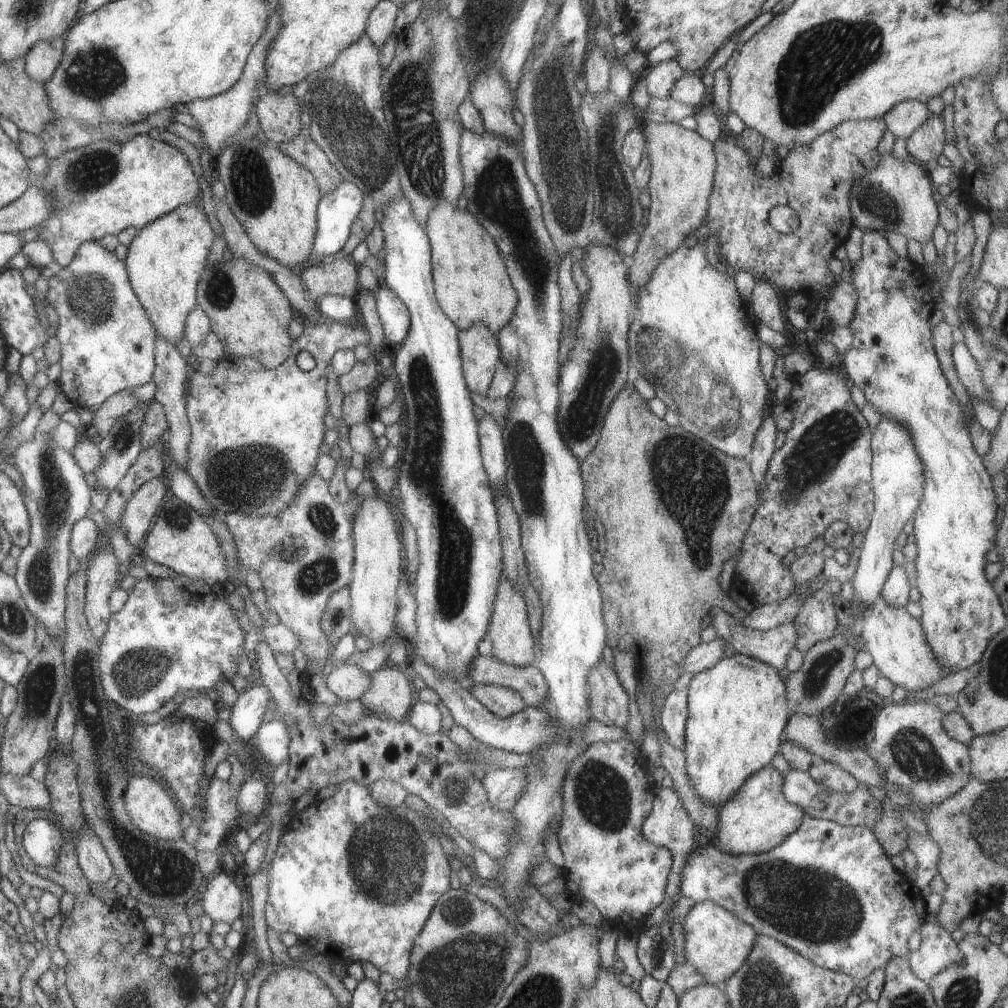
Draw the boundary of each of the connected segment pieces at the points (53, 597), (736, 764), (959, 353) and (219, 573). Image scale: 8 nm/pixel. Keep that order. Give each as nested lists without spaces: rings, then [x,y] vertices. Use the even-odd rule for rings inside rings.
[[[51,407],[47,408],[35,426],[33,438],[19,441],[12,448],[10,458],[13,459],[13,468],[23,480],[23,488],[19,492],[30,522],[30,539],[16,558],[13,577],[27,610],[35,618],[37,626],[42,626],[45,630],[46,639],[50,641],[55,638],[63,646],[67,630],[64,618],[65,597],[70,577],[67,565],[72,557],[69,539],[73,524],[86,517],[91,502],[81,467],[75,464],[69,452],[50,444],[47,432],[53,430],[59,421],[59,416]]]
[[[736,653],[729,657],[723,656],[715,666],[693,674],[686,689],[687,720],[682,751],[686,772],[695,794],[703,802],[709,802],[719,809],[751,774],[769,765],[780,749],[783,728],[790,715],[785,700],[785,683],[773,666]]]
[[[962,342],[953,343],[951,356],[956,368],[957,378],[963,384],[968,397],[973,395],[973,398],[979,398],[979,400],[989,403],[991,394],[989,394],[989,390],[985,390],[983,378],[981,378],[981,370],[979,370],[975,358],[971,358],[967,346]]]
[[[175,495],[167,498],[165,502],[161,501],[143,541],[144,547],[141,552],[145,558],[167,566],[181,576],[205,584],[222,584],[227,580],[225,558],[219,550],[215,534],[199,514]]]

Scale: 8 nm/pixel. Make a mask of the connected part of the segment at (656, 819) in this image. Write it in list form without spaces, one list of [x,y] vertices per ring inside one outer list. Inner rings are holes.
[[[655,786],[651,810],[649,816],[647,816],[641,825],[641,833],[651,844],[669,849],[669,852],[672,854],[672,865],[667,877],[667,886],[665,886],[665,898],[646,917],[646,927],[657,926],[665,918],[665,910],[674,906],[673,900],[679,894],[679,884],[681,884],[681,868],[683,868],[683,862],[685,862],[685,858],[689,856],[689,852],[691,852],[691,848],[694,846],[693,839],[691,839],[695,832],[693,827],[694,824],[691,818],[689,818],[685,808],[682,807],[681,801],[673,788]]]

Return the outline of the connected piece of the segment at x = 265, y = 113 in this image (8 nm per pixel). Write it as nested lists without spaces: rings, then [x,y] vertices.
[[[263,91],[255,101],[255,112],[260,130],[270,144],[281,144],[299,135],[301,103],[293,95]]]

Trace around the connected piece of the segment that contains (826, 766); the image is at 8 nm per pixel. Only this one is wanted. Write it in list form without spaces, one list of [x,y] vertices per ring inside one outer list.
[[[814,759],[806,771],[809,773],[809,776],[819,782],[823,788],[835,790],[835,792],[845,792],[845,794],[849,794],[849,792],[853,792],[855,787],[859,784],[851,774],[847,774],[844,770],[841,770],[839,766],[818,759]]]

